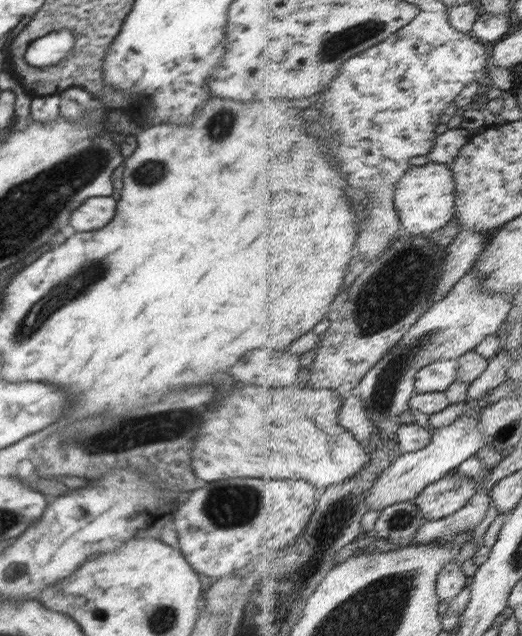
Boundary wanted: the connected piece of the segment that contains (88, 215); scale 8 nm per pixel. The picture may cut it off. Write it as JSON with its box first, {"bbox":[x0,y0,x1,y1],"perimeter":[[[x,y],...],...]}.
{"bbox":[70,196,116,232],"perimeter":[[[99,196],[86,199],[70,217],[70,225],[77,232],[102,229],[113,219],[116,212],[115,199],[112,196]]]}

